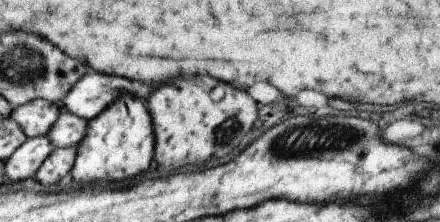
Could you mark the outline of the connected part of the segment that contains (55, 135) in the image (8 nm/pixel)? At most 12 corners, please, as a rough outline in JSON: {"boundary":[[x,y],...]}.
{"boundary":[[63,110],[47,136],[55,148],[77,147],[85,118]]}

